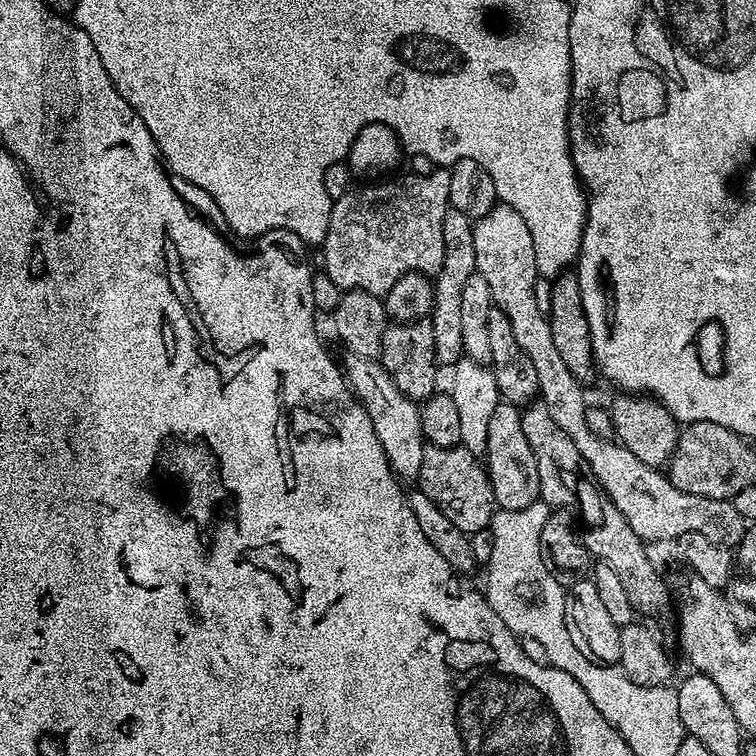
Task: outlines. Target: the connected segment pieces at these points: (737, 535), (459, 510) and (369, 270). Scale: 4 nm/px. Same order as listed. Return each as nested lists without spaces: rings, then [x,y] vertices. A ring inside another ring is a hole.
[[[497,202],[485,216],[473,223],[472,229],[476,271],[482,274],[482,278],[486,278],[486,282],[490,282],[493,305],[500,308],[506,318],[510,318],[510,326],[514,326],[514,338],[518,338],[518,346],[526,350],[534,370],[538,370],[539,403],[544,404],[554,417],[554,422],[558,422],[558,426],[562,426],[562,430],[570,434],[574,446],[578,446],[578,454],[582,454],[588,469],[595,476],[596,483],[612,499],[614,506],[622,510],[622,518],[634,522],[634,534],[648,542],[648,504],[652,504],[652,508],[660,512],[660,504],[664,504],[664,500],[668,500],[668,508],[672,508],[672,500],[676,500],[676,508],[672,508],[672,528],[676,528],[680,535],[684,534],[684,524],[676,524],[676,520],[688,520],[688,528],[704,528],[710,542],[725,546],[739,545],[746,531],[746,521],[742,514],[738,514],[738,510],[730,506],[729,501],[714,501],[694,494],[664,496],[664,488],[660,488],[660,484],[664,484],[668,477],[660,480],[665,474],[663,471],[659,471],[656,480],[648,480],[648,476],[640,480],[640,468],[636,468],[636,458],[634,454],[630,454],[630,450],[626,450],[615,439],[603,440],[591,432],[586,424],[585,385],[576,380],[574,374],[566,368],[566,363],[554,346],[551,323],[546,313],[538,310],[538,302],[534,298],[534,286],[538,279],[536,255],[530,230],[526,230],[526,222],[522,222],[522,214],[518,214],[518,210],[508,204]],[[628,468],[632,468],[632,476],[636,476],[636,488],[632,488],[632,504],[636,504],[636,508],[628,508],[628,480],[632,480],[632,476],[628,476]],[[620,484],[624,484],[624,488],[620,488]]]
[[[462,446],[455,448],[425,447],[418,488],[426,494],[458,526],[458,530],[469,534],[489,527],[493,513],[496,512],[494,490],[490,486],[487,467]]]
[[[432,171],[436,172],[428,172],[425,176],[404,176],[401,180],[392,180],[396,178],[388,178],[383,182],[372,182],[369,183],[372,184],[369,188],[364,188],[361,192],[356,192],[357,190],[349,190],[342,198],[331,201],[330,211],[328,213],[328,229],[326,230],[326,238],[322,245],[322,251],[324,251],[324,264],[322,264],[322,270],[336,285],[338,285],[338,287],[340,287],[341,290],[357,288],[363,292],[369,292],[375,296],[383,297],[390,290],[390,286],[394,286],[394,282],[398,282],[398,278],[402,278],[402,274],[406,274],[407,272],[435,274],[440,271],[442,258],[444,257],[442,218],[446,218],[446,214],[450,207],[448,203],[448,199],[450,198],[450,182],[448,181],[447,171]]]

